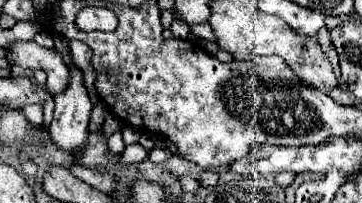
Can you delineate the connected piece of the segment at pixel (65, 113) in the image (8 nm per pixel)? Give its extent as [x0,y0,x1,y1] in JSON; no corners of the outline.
[50,64,92,152]

